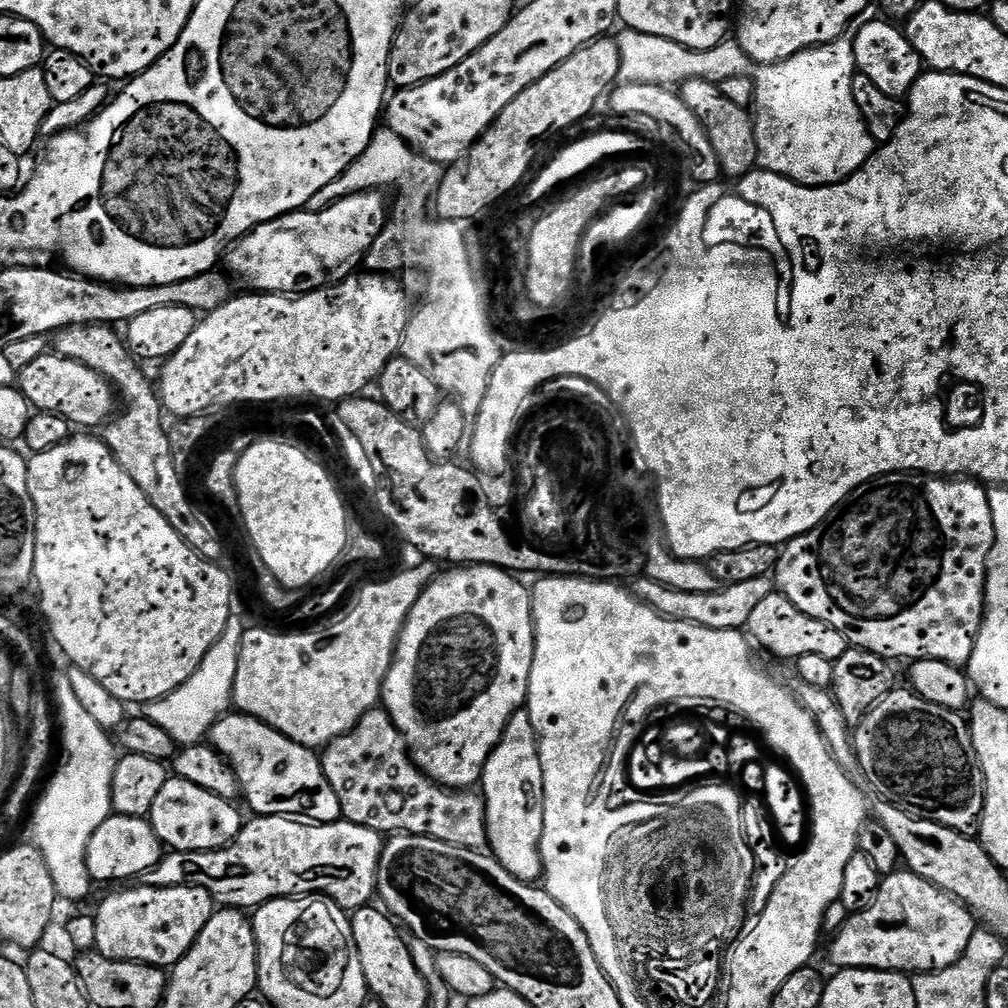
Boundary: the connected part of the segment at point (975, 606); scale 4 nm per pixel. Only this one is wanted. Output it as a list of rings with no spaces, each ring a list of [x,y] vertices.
[[[888,472],[885,476],[876,476],[870,482],[858,486],[850,493],[843,504],[836,508],[814,530],[783,545],[780,561],[776,564],[774,584],[780,595],[790,598],[802,614],[834,626],[838,634],[847,638],[853,648],[870,650],[883,656],[889,662],[896,660],[937,660],[957,666],[967,665],[970,654],[974,654],[974,642],[980,633],[984,617],[984,583],[990,550],[994,546],[994,518],[990,514],[988,501],[989,489],[983,483],[971,478],[945,478],[942,476],[925,476],[914,472]]]

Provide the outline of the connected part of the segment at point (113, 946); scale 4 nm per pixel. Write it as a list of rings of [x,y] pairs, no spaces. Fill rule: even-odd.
[[[183,884],[173,888],[149,888],[124,886],[121,892],[112,892],[94,912],[98,926],[98,938],[95,951],[101,952],[111,960],[125,960],[139,964],[153,964],[156,968],[171,969],[194,946],[198,934],[202,934],[202,926],[210,922],[214,911],[212,895],[206,890],[197,888],[195,884]]]

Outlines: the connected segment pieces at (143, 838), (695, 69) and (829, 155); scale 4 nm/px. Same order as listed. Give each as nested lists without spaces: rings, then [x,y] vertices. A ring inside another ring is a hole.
[[[117,816],[106,818],[98,830],[94,830],[94,838],[90,838],[86,850],[86,866],[93,881],[108,884],[111,880],[132,882],[143,877],[144,873],[159,862],[162,855],[162,845],[158,834],[152,829],[151,823],[143,816]]]
[[[631,30],[621,31],[620,84],[649,84],[650,86],[679,86],[688,80],[710,80],[725,82],[735,76],[744,76],[750,61],[735,39],[723,40],[710,50],[690,50],[670,38],[654,38],[654,34],[642,34]]]
[[[851,35],[839,36],[837,40],[831,40],[829,44],[819,44],[817,48],[807,48],[804,52],[794,54],[790,59],[777,64],[759,65],[755,70],[757,71],[756,80],[758,83],[764,84],[768,80],[768,92],[772,95],[772,120],[757,119],[755,121],[756,145],[760,151],[758,164],[763,171],[785,176],[788,180],[794,180],[798,184],[805,184],[808,188],[825,188],[827,184],[840,184],[843,180],[848,180],[872,157],[878,145],[862,118],[862,110],[858,110],[858,102],[854,102],[854,78],[858,74],[858,69],[854,58],[854,39]]]

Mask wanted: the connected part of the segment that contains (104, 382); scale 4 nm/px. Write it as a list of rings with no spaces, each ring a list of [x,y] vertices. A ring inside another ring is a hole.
[[[51,354],[52,356],[36,356],[29,362],[25,368],[21,367],[18,372],[18,387],[23,392],[24,397],[28,399],[36,412],[49,412],[50,414],[58,414],[62,418],[68,420],[69,425],[78,427],[80,430],[96,430],[101,426],[107,425],[117,411],[118,393],[113,388],[112,383],[102,374],[95,371],[90,366],[86,366],[82,362],[74,362],[70,358],[59,354]]]

